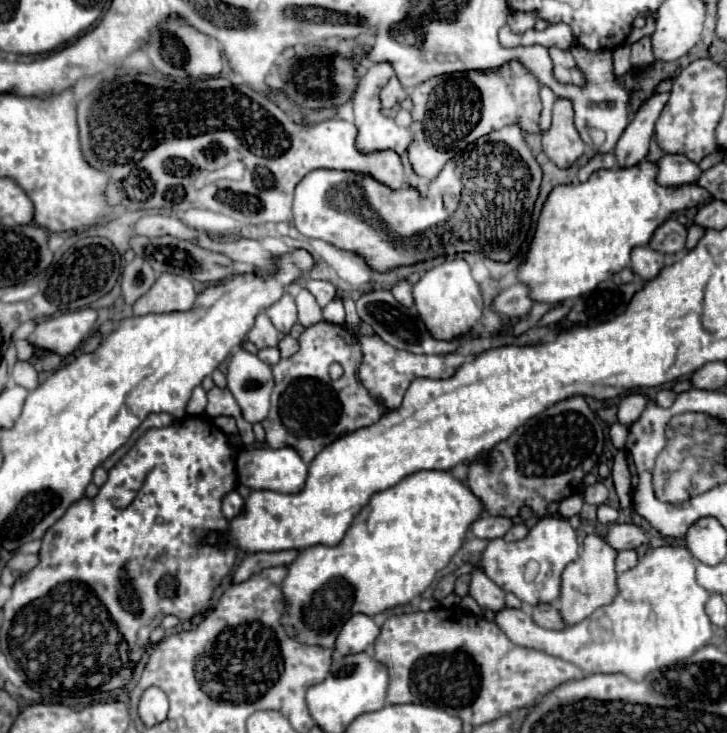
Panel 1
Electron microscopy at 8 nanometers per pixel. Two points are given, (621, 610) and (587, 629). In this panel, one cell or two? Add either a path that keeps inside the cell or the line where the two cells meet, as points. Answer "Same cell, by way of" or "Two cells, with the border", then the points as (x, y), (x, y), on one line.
Same cell, by way of (614, 638)

